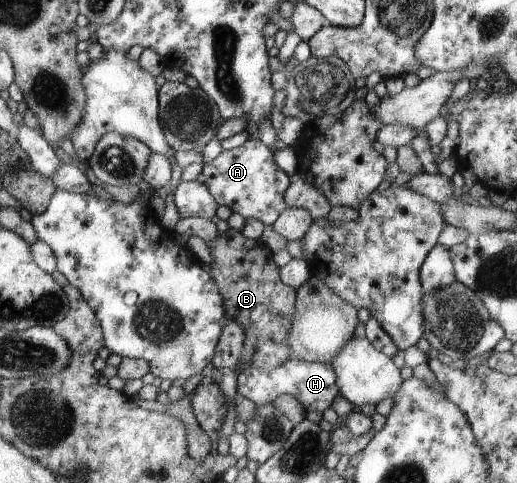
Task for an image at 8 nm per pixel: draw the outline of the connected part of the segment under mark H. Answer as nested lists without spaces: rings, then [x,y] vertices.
[[[291,357],[284,364],[276,366],[269,372],[257,369],[257,367],[241,366],[238,368],[237,374],[237,395],[251,399],[257,407],[271,404],[279,395],[293,395],[307,412],[319,411],[321,413],[331,407],[333,399],[340,394],[336,384],[335,370],[331,364],[321,362],[306,362]]]

